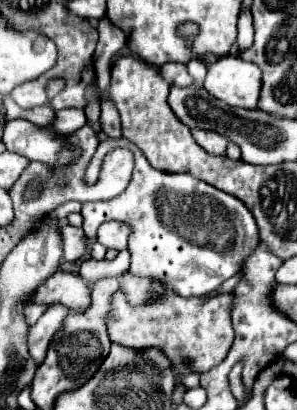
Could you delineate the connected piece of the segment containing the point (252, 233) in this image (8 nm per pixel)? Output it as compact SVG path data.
M106 138L98 144L84 172L86 184L94 184L98 180L100 162L112 146L126 146L132 150L136 160L134 174L128 188L110 202L82 204L82 230L88 240L96 238L96 230L102 222L118 220L128 224L132 228L128 238L128 250L132 256L130 272L134 276L158 282L162 290L178 296L200 296L214 292L224 280L244 268L244 262L258 250L258 244L262 244L258 224L244 202L192 178L190 174L168 174L154 170L144 152L126 138Z

